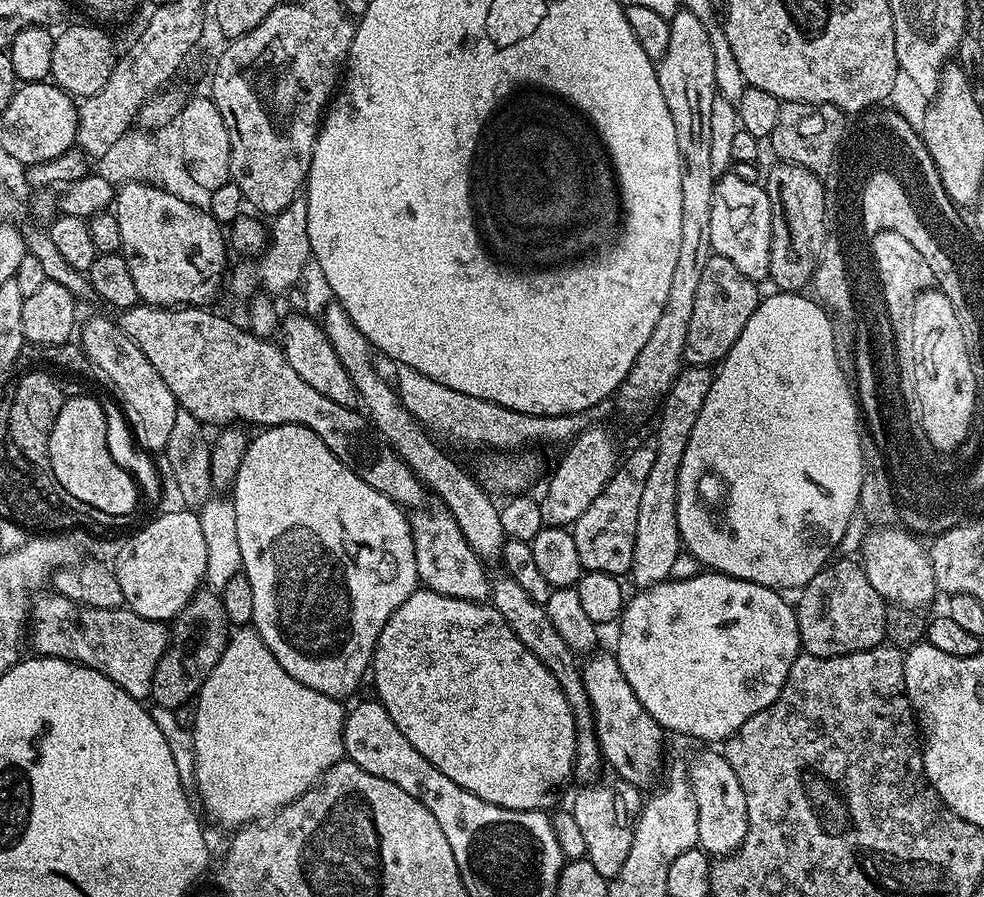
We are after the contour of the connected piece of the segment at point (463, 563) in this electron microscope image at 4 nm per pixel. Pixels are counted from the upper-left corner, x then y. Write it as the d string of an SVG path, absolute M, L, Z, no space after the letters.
M443 506L435 507L429 512L413 511L410 516L419 583L427 591L446 594L450 598L487 601L490 596L490 576L484 573L485 565L474 554L466 538L462 538L462 530L458 530L458 522L454 522L448 509Z

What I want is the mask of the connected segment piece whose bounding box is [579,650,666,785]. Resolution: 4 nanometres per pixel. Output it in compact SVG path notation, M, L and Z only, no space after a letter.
M596 650L579 669L582 690L592 707L592 723L596 726L596 741L600 744L600 754L605 765L608 764L628 784L657 783L656 771L660 768L660 755L664 752L665 729L638 702L638 694L626 682L622 666L618 666L611 651Z

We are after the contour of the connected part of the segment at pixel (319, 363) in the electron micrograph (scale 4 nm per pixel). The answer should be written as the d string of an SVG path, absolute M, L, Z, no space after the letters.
M306 314L290 315L294 316L284 316L278 328L278 344L284 351L286 362L294 368L303 382L318 390L323 397L330 398L341 406L356 408L358 397L354 382L346 366L338 362L338 354L334 354L334 346L330 346L323 327L317 321L315 324L310 317L302 316Z

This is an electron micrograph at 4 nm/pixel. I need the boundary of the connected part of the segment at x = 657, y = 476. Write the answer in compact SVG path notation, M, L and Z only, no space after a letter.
M684 366L676 375L676 381L670 386L659 405L660 421L656 424L654 443L654 466L650 466L650 475L646 477L646 486L642 486L642 498L638 505L638 526L634 534L634 554L630 579L637 589L649 588L651 584L660 584L668 579L670 565L682 551L682 541L676 518L676 491L678 490L678 470L682 464L682 454L686 454L686 442L690 442L690 430L698 422L702 402L710 394L714 372L708 366Z

